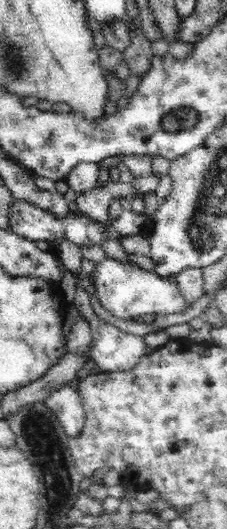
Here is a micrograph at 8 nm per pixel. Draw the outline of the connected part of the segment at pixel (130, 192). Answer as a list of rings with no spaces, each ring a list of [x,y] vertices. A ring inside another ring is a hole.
[[[106,181],[105,184],[104,187],[77,195],[75,201],[78,204],[78,213],[83,217],[100,221],[107,217],[112,201],[123,198],[130,201],[139,193],[130,183]]]

